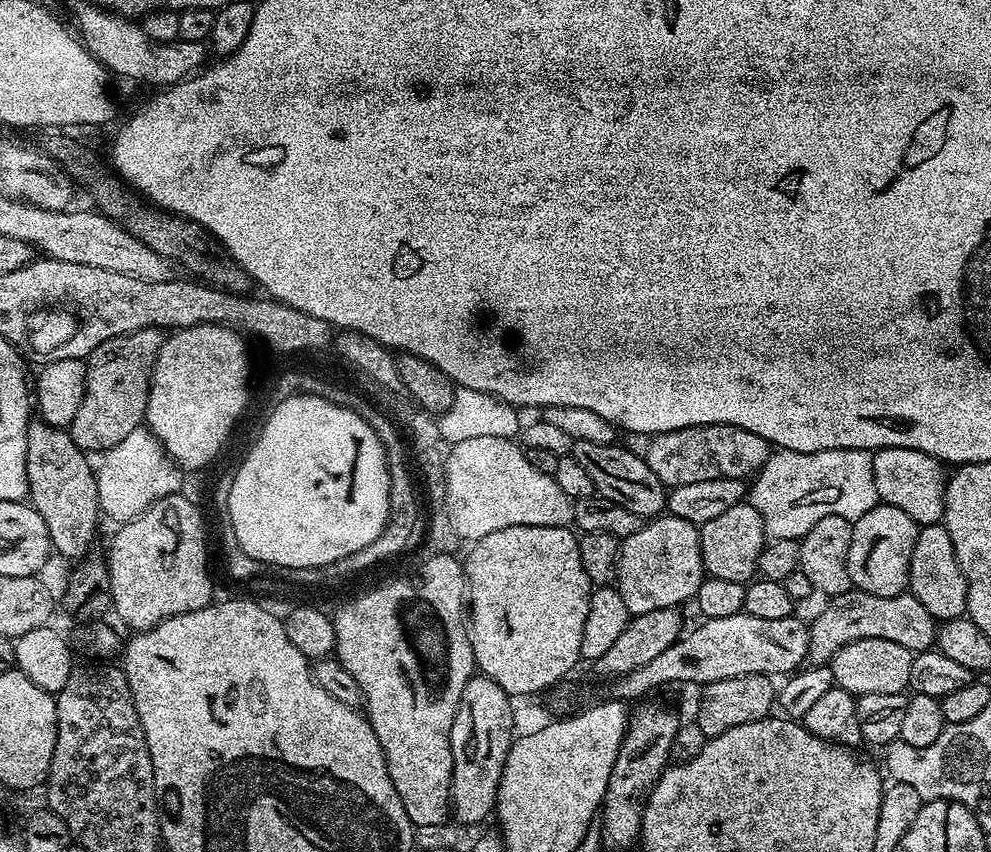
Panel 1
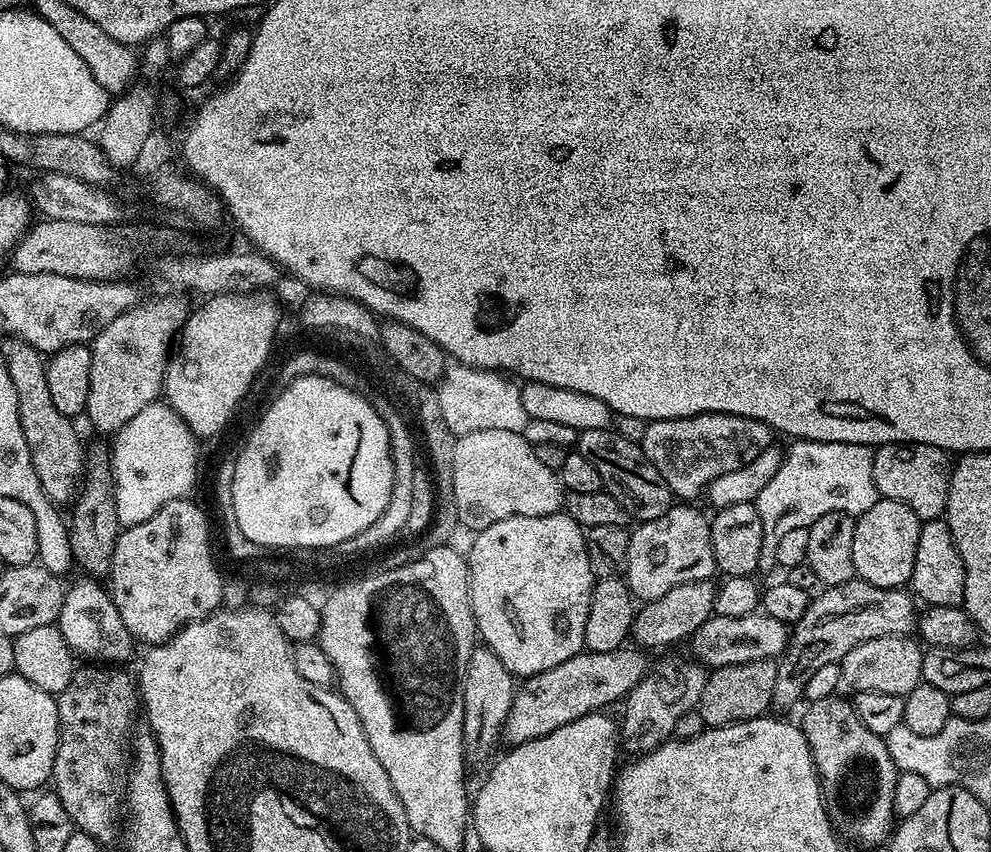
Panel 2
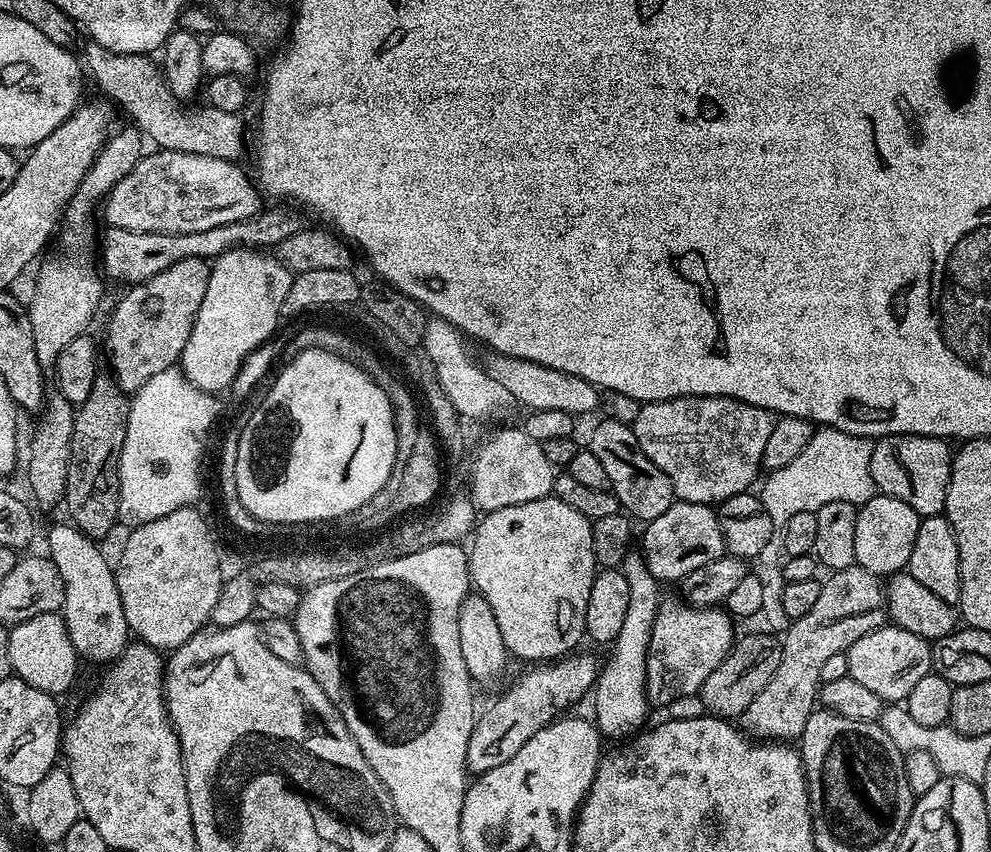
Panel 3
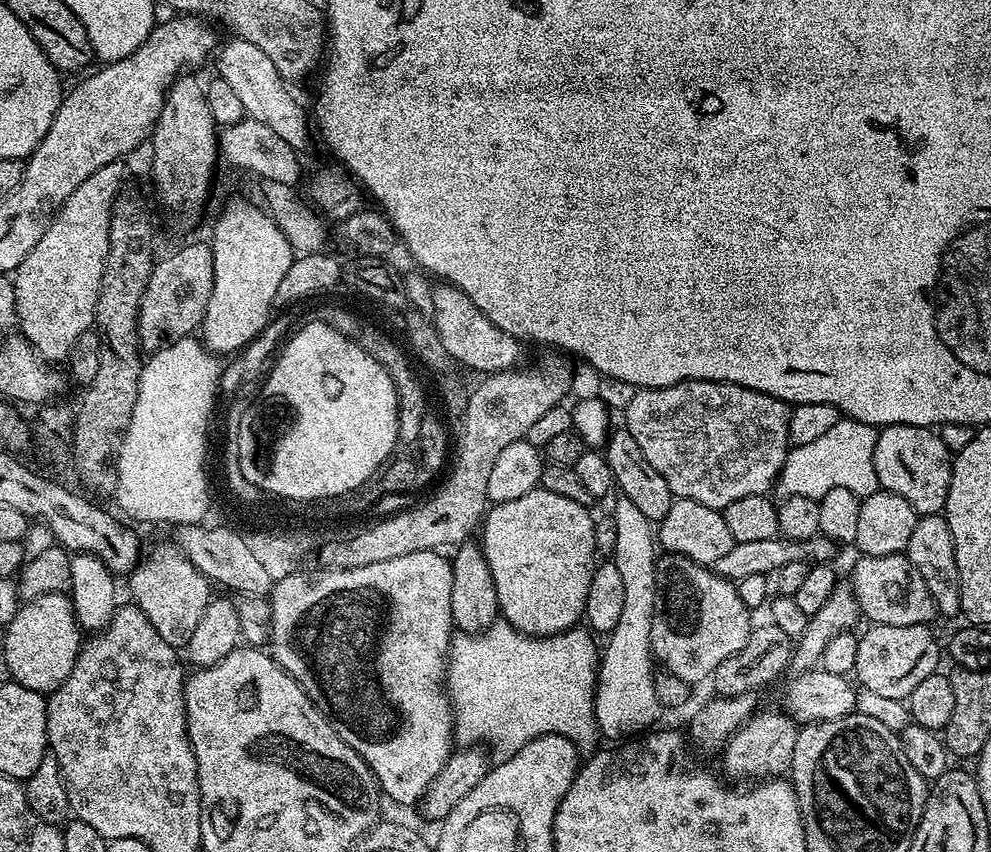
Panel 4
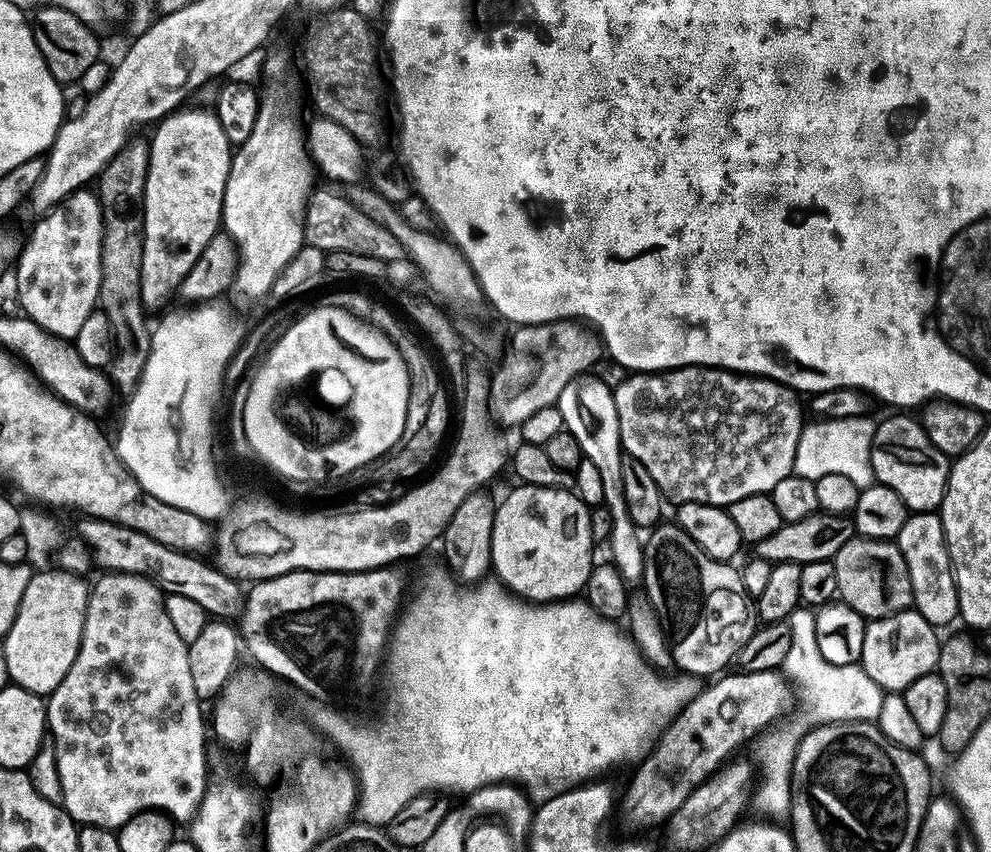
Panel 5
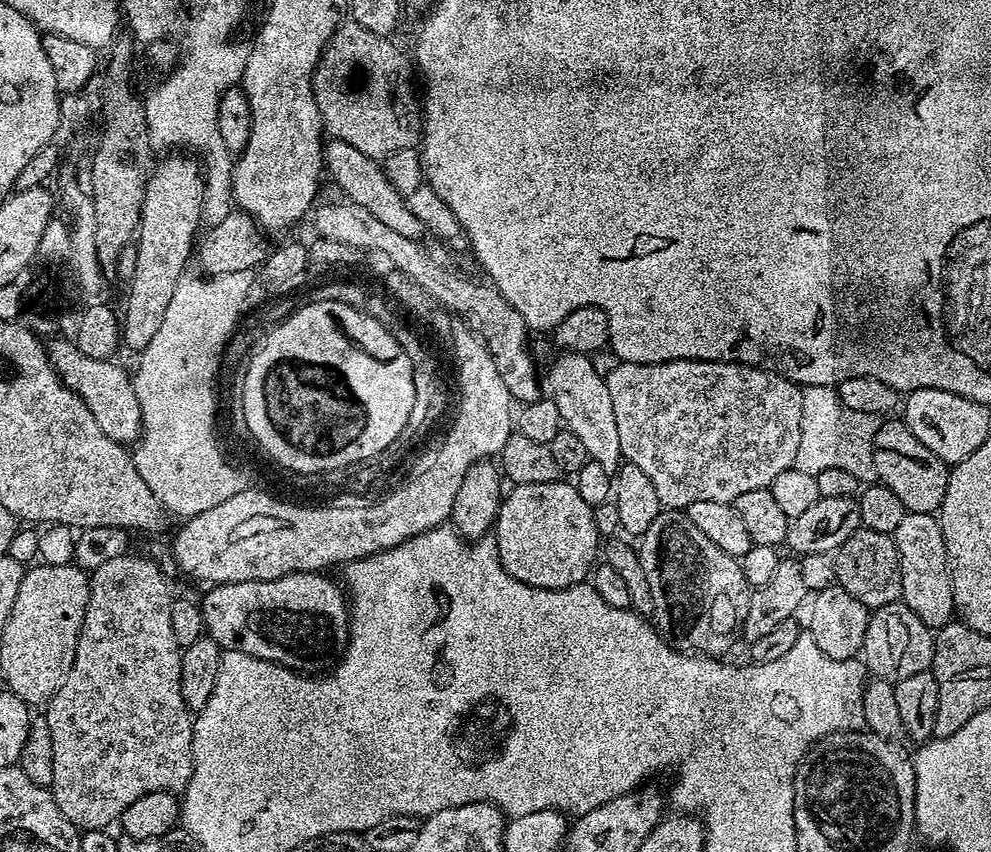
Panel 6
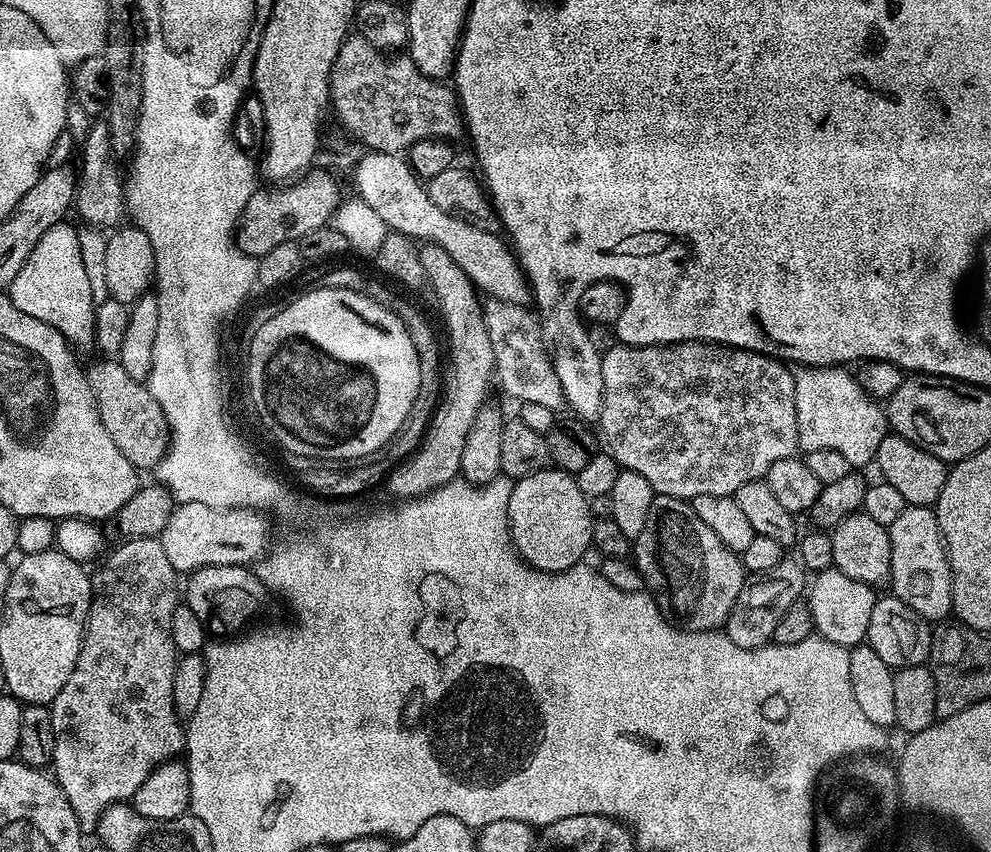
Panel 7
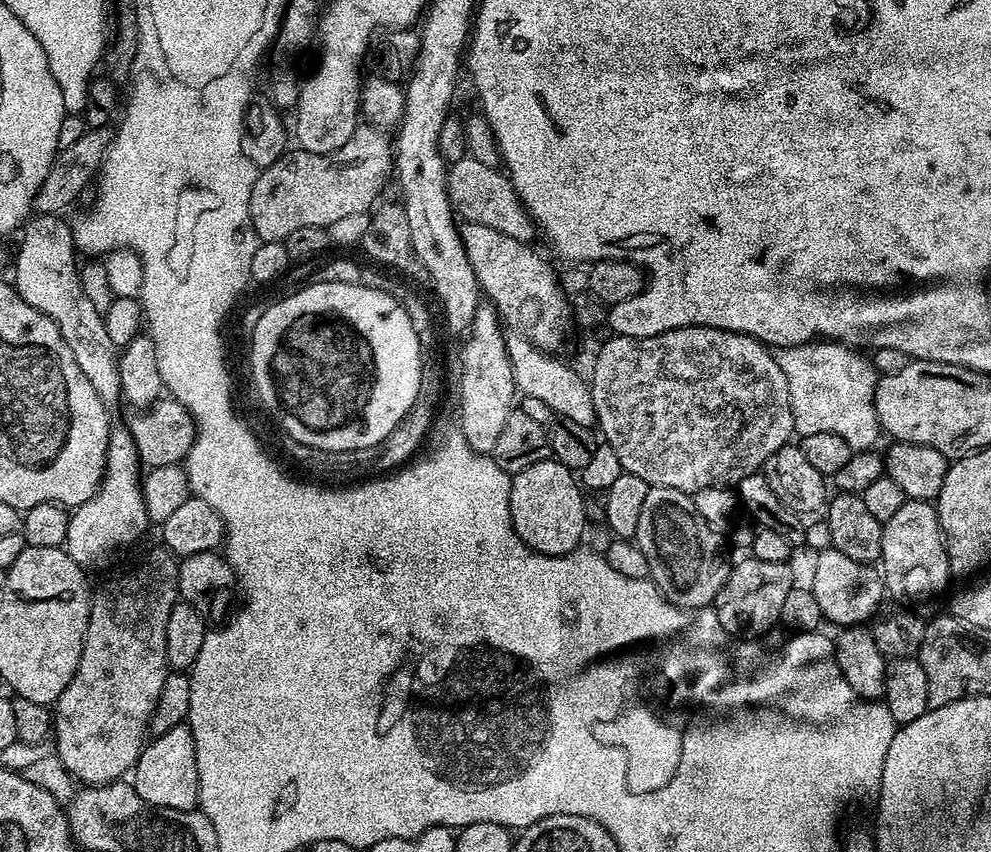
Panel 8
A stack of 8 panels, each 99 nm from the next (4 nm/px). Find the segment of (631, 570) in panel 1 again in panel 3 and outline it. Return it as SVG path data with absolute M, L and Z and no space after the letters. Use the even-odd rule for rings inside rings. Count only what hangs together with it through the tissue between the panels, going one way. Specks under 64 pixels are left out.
M676 500L666 514L658 514L658 518L647 521L643 528L643 560L659 582L679 582L698 570L698 566L706 566L706 562L714 562L726 552L717 509L707 504Z

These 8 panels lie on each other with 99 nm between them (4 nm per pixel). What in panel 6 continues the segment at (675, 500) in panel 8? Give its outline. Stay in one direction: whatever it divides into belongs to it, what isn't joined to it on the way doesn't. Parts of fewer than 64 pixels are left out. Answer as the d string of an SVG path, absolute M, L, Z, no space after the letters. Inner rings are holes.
M661 510L658 518L654 518L639 537L638 551L654 600L654 624L660 635L679 651L723 657L723 652L732 644L732 635L735 632L737 635L743 625L748 609L750 589L739 559L726 554L726 550L718 550L718 546L714 546L714 542L710 542L694 522L690 522L684 510Z

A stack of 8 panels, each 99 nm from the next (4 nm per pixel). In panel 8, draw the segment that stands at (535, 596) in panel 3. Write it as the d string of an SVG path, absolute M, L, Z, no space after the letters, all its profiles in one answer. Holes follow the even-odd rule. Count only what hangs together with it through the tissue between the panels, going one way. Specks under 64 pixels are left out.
M554 458L534 462L512 476L508 501L514 530L530 550L547 556L561 556L581 547L586 496L573 469L562 466Z

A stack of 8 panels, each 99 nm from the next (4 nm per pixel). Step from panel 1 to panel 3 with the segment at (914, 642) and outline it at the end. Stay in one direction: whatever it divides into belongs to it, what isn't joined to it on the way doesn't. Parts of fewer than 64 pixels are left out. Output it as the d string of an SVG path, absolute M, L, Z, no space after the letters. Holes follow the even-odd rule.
M853 566L846 570L838 570L829 575L829 580L826 579L820 585L820 593L818 594L818 602L814 602L814 607L806 613L803 618L791 621L786 631L782 636L782 643L784 649L782 650L782 662L778 662L778 670L774 670L774 678L770 678L770 682L766 682L765 688L758 693L758 698L754 698L754 702L750 702L750 706L746 706L746 710L738 718L738 724L747 735L761 741L761 742L796 742L799 741L802 730L806 730L806 718L810 718L810 714L817 707L822 681L820 675L822 674L822 665L839 652L847 653L850 646L854 646L854 642L858 642L858 638L862 638L862 634L870 634L870 630L878 630L883 628L886 621L889 619L888 602L886 599L886 588L883 583L874 575L870 574L865 568Z

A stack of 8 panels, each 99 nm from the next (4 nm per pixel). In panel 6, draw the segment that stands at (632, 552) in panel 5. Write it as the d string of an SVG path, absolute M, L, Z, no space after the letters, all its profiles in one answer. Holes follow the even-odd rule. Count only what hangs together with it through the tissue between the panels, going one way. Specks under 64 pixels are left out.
M564 352L552 364L550 382L554 392L552 399L565 427L585 443L591 459L596 460L607 473L615 475L622 462L621 443L618 442L618 426L605 375L595 370L587 353Z

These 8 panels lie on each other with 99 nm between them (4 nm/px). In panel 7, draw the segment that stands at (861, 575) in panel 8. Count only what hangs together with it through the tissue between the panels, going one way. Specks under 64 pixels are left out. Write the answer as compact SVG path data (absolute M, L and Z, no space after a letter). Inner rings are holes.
M834 566L825 572L815 573L813 580L816 581L813 584L811 581L806 592L806 603L812 612L815 635L849 650L865 643L870 626L870 610L874 610L878 599L877 589L866 582L855 581Z

